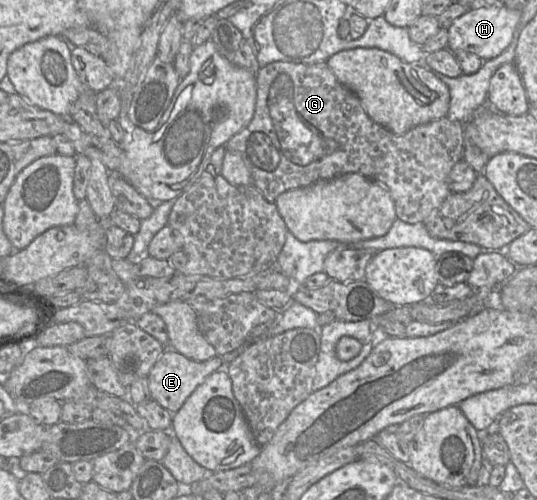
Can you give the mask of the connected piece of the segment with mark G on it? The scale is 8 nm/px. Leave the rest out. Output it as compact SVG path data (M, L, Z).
M273 62L262 66L256 73L257 97L255 111L250 123L240 132L232 136L226 143L229 150L237 151L243 158L246 166L252 175L254 185L268 202L276 201L276 198L283 192L307 187L315 182L334 179L350 173L361 174L371 180L379 182L388 189L394 201L396 216L407 223L424 222L431 215L435 214L451 193L448 186L448 176L453 166L462 160L464 150L464 124L460 121L451 121L447 117L431 121L413 127L403 135L395 135L385 127L374 122L362 107L357 95L343 86L328 67L326 62L315 64L295 64L290 62Z

